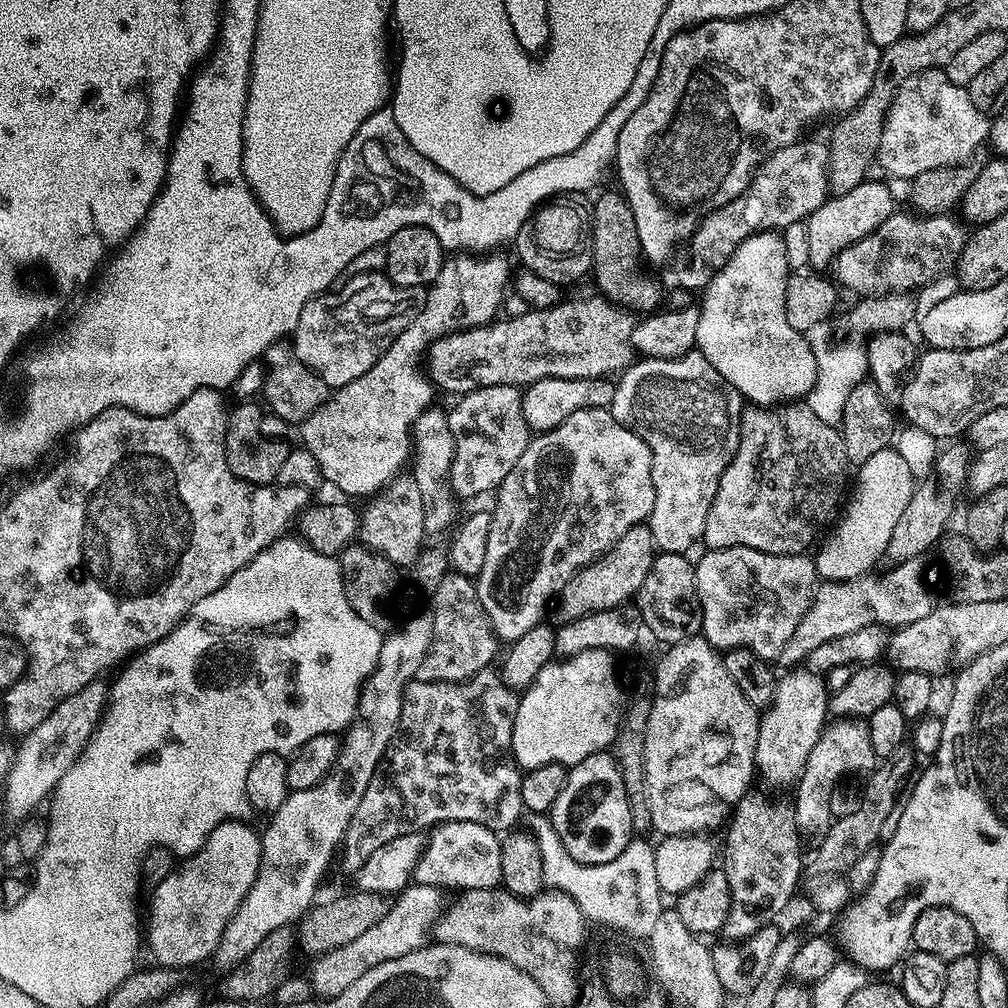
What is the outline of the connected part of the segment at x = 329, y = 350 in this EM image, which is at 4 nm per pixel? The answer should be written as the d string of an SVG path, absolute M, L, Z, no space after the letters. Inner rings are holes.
M383 271L351 276L335 290L321 292L306 302L302 314L298 314L294 333L296 356L318 373L330 390L363 381L363 376L365 379L371 373L374 362L382 358L394 338L414 322L426 295L424 288L398 286Z

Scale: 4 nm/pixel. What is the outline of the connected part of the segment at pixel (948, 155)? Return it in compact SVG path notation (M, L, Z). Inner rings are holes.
M926 68L901 87L888 107L876 159L889 177L912 181L918 174L926 174L926 170L971 161L980 143L983 140L985 143L989 136L989 117L983 116L974 102L970 102L967 87L952 82L947 71Z

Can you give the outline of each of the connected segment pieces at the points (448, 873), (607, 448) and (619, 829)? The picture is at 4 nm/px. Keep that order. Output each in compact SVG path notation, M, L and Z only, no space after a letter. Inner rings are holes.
M447 820L445 824L435 825L427 837L424 852L416 863L415 883L434 886L441 890L497 887L502 878L500 841L501 837L497 833L478 822Z
M583 408L575 414L570 414L566 422L554 426L554 430L533 435L529 439L526 450L522 458L518 458L518 466L506 474L506 478L501 482L499 488L494 493L496 508L491 509L492 521L490 522L490 538L486 542L486 562L482 562L480 575L475 577L474 583L478 590L478 598L482 602L482 610L486 610L488 620L492 624L492 631L496 633L501 641L511 642L522 638L526 630L530 630L535 624L541 623L545 619L544 607L551 605L559 597L562 586L570 582L570 578L580 568L599 558L626 530L630 530L635 524L643 524L647 521L648 515L654 510L654 478L652 477L652 455L650 446L638 438L626 426L622 426L613 418L611 411L607 408Z
M611 751L595 752L582 762L568 768L566 786L554 802L550 819L564 851L583 864L601 864L618 858L626 850L632 832L633 801L626 794L626 782L622 782L620 765Z

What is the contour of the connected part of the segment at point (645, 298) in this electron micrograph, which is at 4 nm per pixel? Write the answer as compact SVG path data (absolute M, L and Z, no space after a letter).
M619 191L604 192L593 204L592 213L592 272L596 276L596 284L601 293L614 304L627 308L633 314L651 314L661 307L660 299L664 292L660 284L644 272L640 265L642 251L638 226L634 222L634 214L628 201Z

